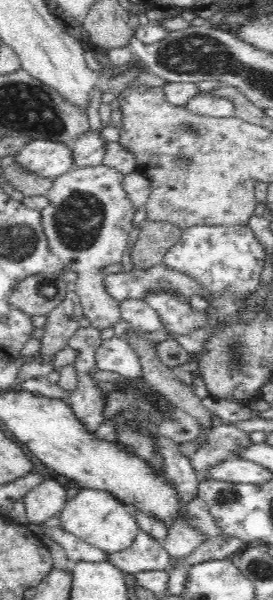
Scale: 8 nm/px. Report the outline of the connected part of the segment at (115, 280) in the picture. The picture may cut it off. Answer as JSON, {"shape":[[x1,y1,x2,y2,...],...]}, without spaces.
{"shape":[[165,263,148,269,133,269,129,272,109,273,103,278,103,285,118,301,127,298,143,300,149,292,170,290,183,298,191,298,199,294,209,298,209,289,195,281,189,274,171,269]]}

